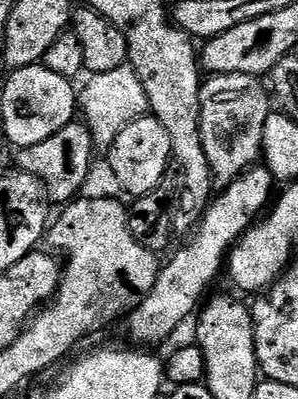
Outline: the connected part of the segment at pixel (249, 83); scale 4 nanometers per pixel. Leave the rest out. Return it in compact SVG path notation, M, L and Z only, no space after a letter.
M249 75L214 76L203 83L202 142L216 185L231 183L260 159L264 124L273 110L270 93L262 84Z

